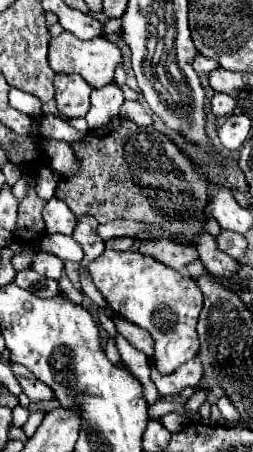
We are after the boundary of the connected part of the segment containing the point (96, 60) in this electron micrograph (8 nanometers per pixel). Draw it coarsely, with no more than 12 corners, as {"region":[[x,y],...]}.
{"region":[[70,32],[50,40],[54,72],[76,72],[94,88],[112,84],[124,58],[104,38]]}

